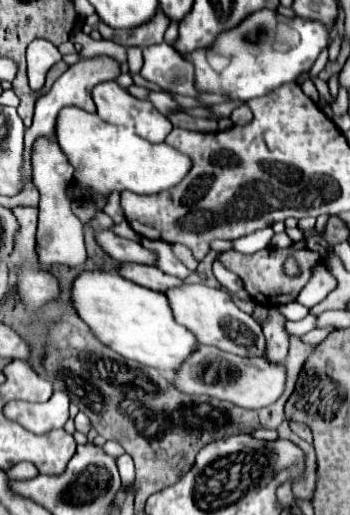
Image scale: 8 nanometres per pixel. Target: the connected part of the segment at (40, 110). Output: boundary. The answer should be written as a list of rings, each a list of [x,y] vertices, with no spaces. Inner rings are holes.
[[[93,57],[93,59],[83,59],[83,61],[77,61],[75,65],[71,65],[51,87],[49,93],[41,95],[37,105],[35,105],[35,117],[33,117],[33,125],[25,131],[25,143],[27,143],[27,165],[25,165],[25,173],[27,173],[27,179],[31,179],[31,145],[33,141],[39,137],[39,135],[45,135],[45,137],[53,137],[55,141],[55,119],[59,115],[59,111],[67,105],[77,105],[85,111],[95,111],[95,103],[91,99],[91,89],[97,85],[97,83],[103,83],[103,81],[113,81],[117,75],[119,75],[119,63],[113,59],[113,57]]]

